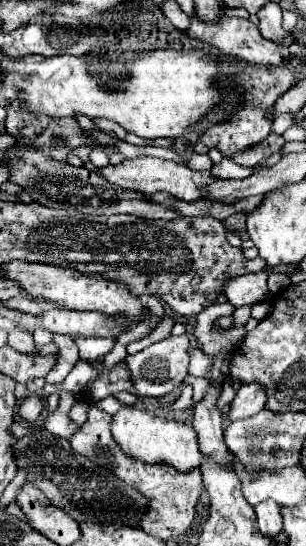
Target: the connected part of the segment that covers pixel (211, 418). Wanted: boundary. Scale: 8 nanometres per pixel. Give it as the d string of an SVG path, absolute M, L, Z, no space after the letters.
M211 387L207 391L207 397L199 405L195 405L195 417L193 417L193 427L201 437L201 449L205 449L209 457L225 457L225 453L229 453L223 439L221 413L215 407L219 393L221 393L219 387Z

